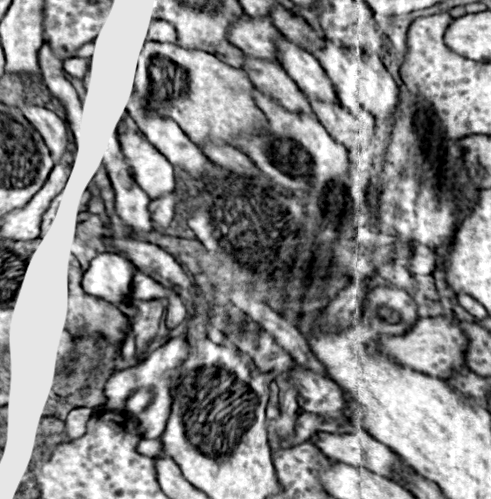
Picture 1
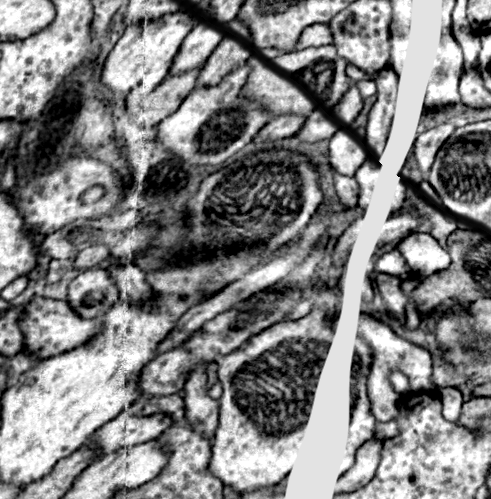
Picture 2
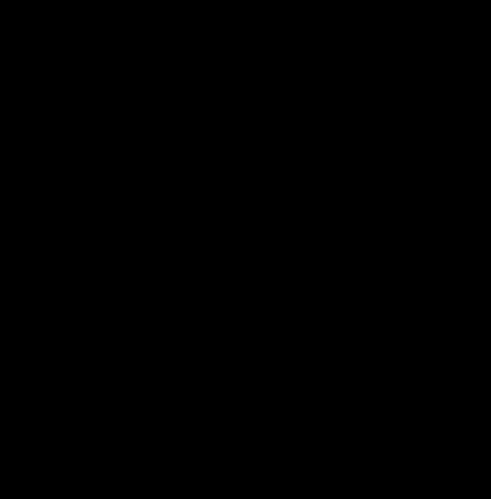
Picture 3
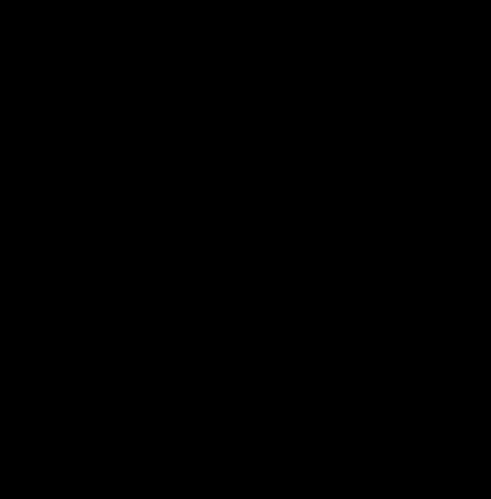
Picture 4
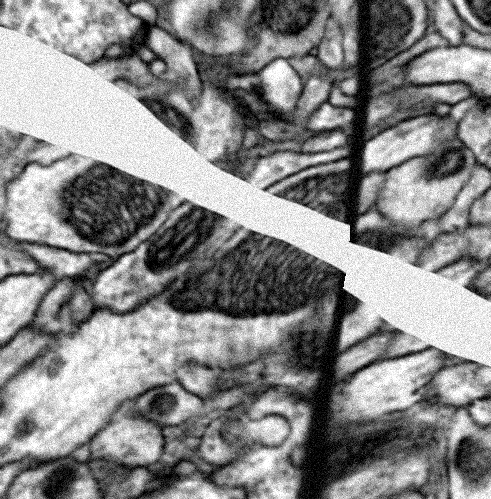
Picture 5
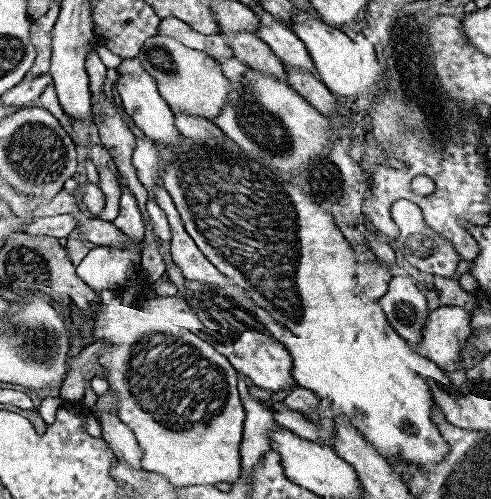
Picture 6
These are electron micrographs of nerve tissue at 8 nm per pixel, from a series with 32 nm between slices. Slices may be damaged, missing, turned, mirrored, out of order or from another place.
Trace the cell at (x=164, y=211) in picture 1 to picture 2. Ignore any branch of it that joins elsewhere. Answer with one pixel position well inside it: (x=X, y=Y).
(x=348, y=188)

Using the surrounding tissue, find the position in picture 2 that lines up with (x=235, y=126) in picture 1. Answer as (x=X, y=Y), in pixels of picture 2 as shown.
(x=266, y=102)

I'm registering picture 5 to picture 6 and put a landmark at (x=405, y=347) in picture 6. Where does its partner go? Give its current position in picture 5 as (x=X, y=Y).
(x=126, y=399)

